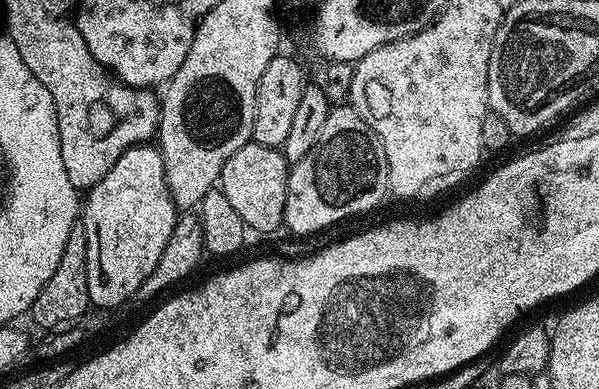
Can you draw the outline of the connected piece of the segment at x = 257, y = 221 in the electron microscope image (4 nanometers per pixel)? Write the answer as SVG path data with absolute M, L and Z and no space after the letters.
M254 142L242 145L242 149L233 153L230 161L222 165L218 184L220 191L226 193L231 207L237 211L238 217L242 217L249 232L257 231L260 235L268 235L271 231L281 230L286 209L289 170L290 164L285 159L283 150Z

